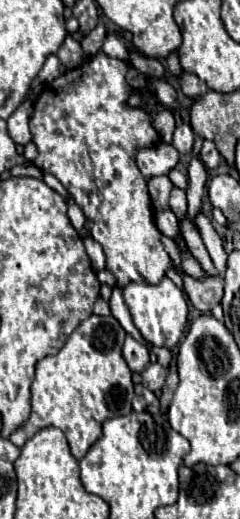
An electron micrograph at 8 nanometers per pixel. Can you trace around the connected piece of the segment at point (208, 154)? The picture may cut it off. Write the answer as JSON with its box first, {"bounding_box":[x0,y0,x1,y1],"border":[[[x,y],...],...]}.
{"bounding_box":[200,141,220,169],"border":[[[204,141],[202,145],[202,151],[200,151],[200,161],[208,167],[208,169],[216,169],[218,163],[220,163],[220,153],[216,149],[216,145],[212,141]]]}

